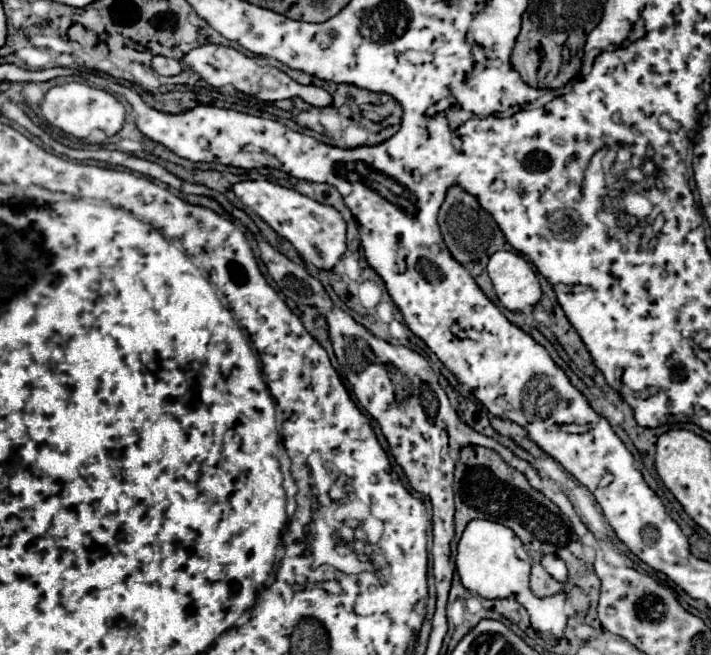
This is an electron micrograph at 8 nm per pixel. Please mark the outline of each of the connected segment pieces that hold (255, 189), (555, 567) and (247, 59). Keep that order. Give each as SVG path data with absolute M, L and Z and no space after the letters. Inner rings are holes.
M248 180L234 186L234 194L252 208L266 224L270 224L282 238L286 238L302 256L302 260L316 268L330 270L346 252L346 222L332 206L320 204L292 188L268 180Z
M550 554L550 556L544 556L544 568L556 578L556 580L566 580L568 578L568 570L566 570L566 564L562 562L562 558Z
M216 44L201 45L198 48L194 48L181 61L167 59L164 56L154 56L152 58L152 68L154 68L154 72L158 72L162 76L174 76L174 74L182 72L183 69L189 68L194 70L214 88L232 84L236 90L240 90L244 94L250 94L250 96L256 96L258 100L264 100L264 102L274 102L274 100L284 100L284 98L300 96L304 102L308 102L312 106L318 106L318 108L332 104L332 98L330 98L330 94L326 90L322 90L318 86L302 86L302 84L294 82L290 76L284 74L278 68L268 65L258 66L256 64L256 56L247 56L242 54L242 52L238 52L238 50L234 50L234 48L228 48L228 46ZM220 56L240 56L240 58L220 58Z

